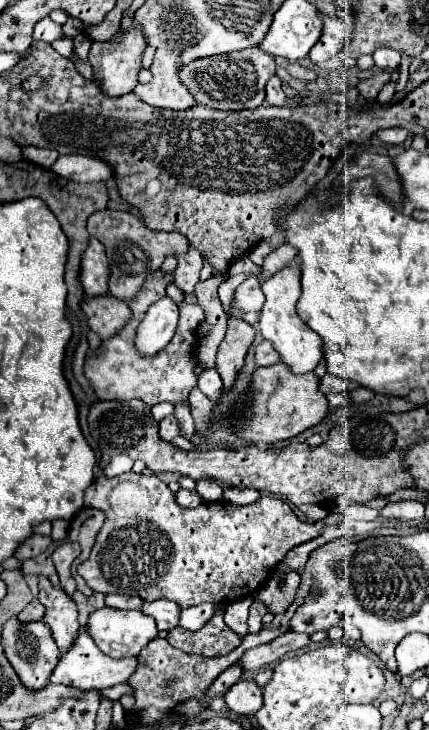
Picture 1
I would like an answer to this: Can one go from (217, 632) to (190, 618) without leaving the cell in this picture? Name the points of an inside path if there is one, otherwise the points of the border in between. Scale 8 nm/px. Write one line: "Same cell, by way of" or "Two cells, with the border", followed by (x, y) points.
Two cells, with the border (179, 626), (188, 631), (199, 631), (208, 620), (213, 618), (215, 613), (224, 610)

